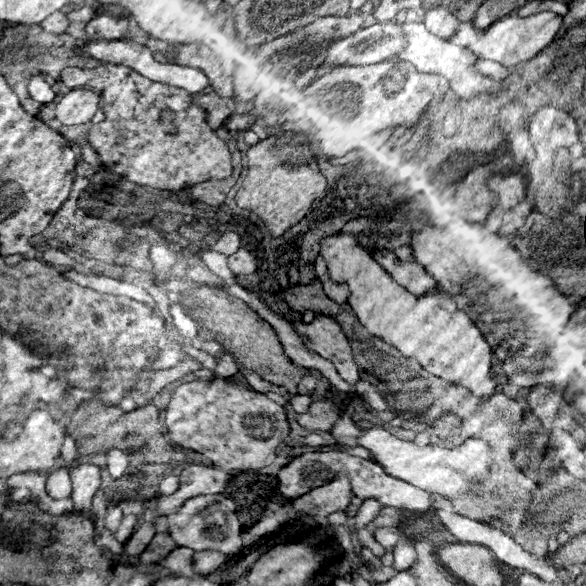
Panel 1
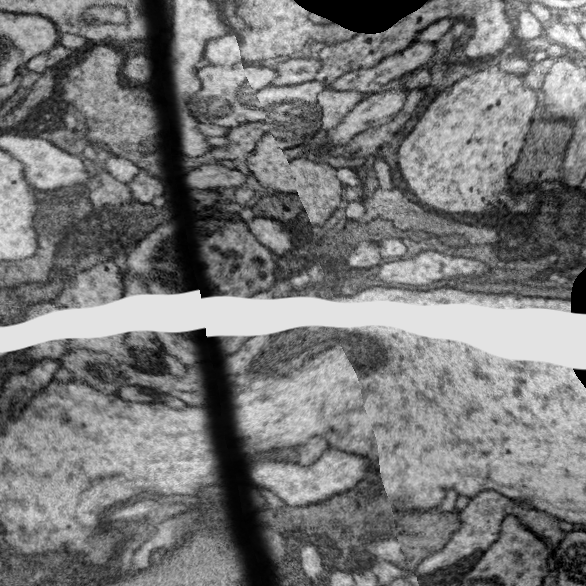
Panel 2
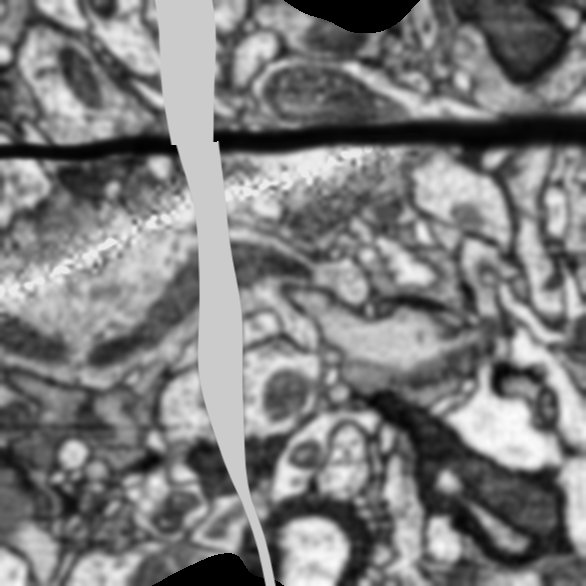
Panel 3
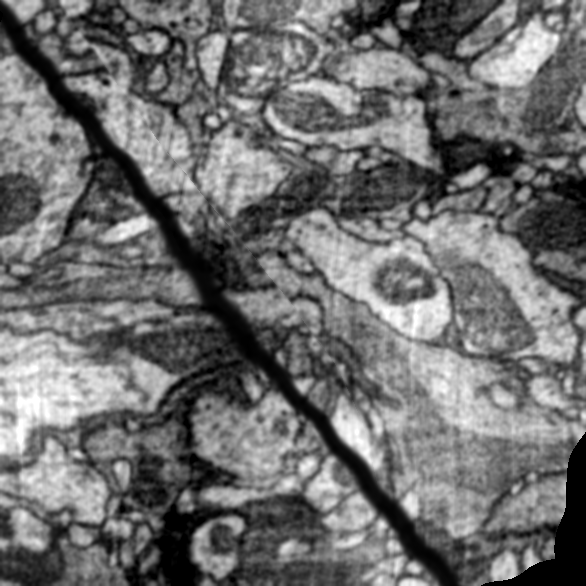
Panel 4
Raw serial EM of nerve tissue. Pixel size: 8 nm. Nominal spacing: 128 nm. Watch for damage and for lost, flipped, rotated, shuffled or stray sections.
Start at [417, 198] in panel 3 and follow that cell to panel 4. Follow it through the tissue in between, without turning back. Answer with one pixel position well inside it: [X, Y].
[505, 313]

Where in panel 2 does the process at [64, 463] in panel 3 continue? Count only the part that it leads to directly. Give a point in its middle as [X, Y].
[511, 570]

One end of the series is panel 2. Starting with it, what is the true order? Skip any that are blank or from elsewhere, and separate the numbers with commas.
2, 4, 1, 3

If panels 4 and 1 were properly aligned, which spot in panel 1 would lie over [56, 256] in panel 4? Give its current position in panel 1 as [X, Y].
[46, 243]

